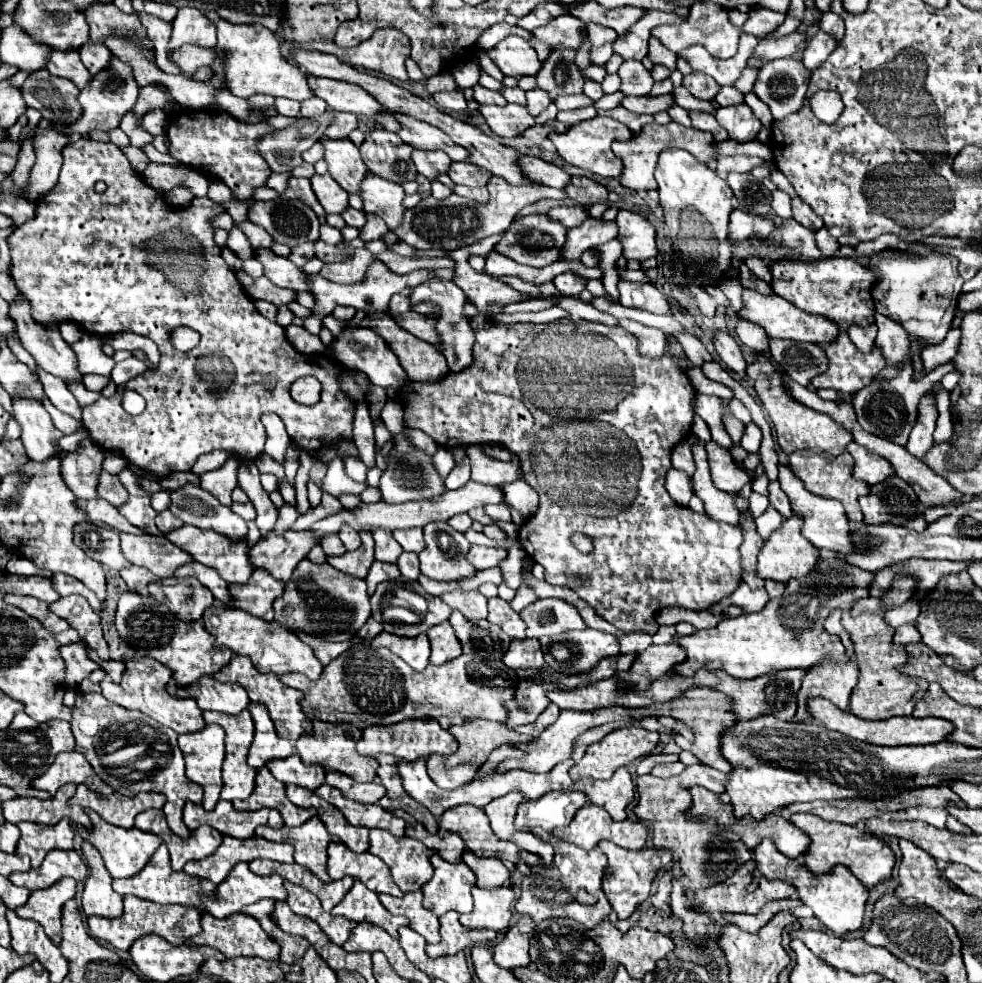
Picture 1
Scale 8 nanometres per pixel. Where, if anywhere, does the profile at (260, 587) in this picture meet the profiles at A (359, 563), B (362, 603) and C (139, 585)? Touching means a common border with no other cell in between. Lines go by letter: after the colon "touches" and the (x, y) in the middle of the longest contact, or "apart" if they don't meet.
A: apart
B: touches (275, 599)
C: apart

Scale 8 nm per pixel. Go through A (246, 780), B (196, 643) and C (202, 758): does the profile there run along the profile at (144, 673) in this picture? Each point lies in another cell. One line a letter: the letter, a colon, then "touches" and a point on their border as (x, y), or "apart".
A: touches (202, 718)
B: touches (164, 665)
C: touches (192, 732)

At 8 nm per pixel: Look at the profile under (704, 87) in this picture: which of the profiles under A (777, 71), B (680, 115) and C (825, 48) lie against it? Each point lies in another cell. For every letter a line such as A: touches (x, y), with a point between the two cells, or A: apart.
A: apart
B: apart
C: apart

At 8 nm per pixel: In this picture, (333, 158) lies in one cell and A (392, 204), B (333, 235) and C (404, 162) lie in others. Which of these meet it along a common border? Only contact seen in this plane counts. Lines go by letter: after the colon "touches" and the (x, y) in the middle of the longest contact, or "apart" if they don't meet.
A: touches (362, 181)
B: apart
C: touches (363, 159)

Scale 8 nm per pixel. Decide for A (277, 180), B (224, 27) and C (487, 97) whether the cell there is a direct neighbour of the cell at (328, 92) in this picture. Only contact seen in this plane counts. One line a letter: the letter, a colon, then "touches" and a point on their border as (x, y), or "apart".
A: apart
B: touches (310, 84)
C: apart

